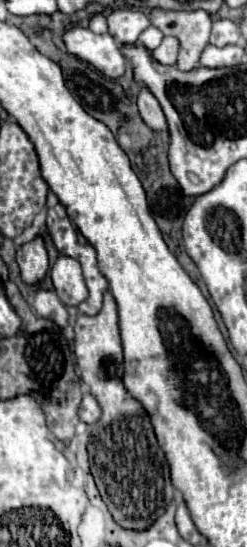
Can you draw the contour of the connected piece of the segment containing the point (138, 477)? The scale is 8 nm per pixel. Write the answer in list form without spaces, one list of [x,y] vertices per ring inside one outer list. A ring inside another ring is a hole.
[[[110,292],[104,294],[104,306],[96,316],[78,314],[74,334],[74,354],[80,376],[90,386],[90,392],[102,408],[102,416],[92,426],[92,436],[88,442],[92,476],[114,520],[124,528],[144,530],[164,514],[174,496],[174,486],[170,482],[170,470],[164,452],[156,442],[146,410],[122,384],[118,310]]]

